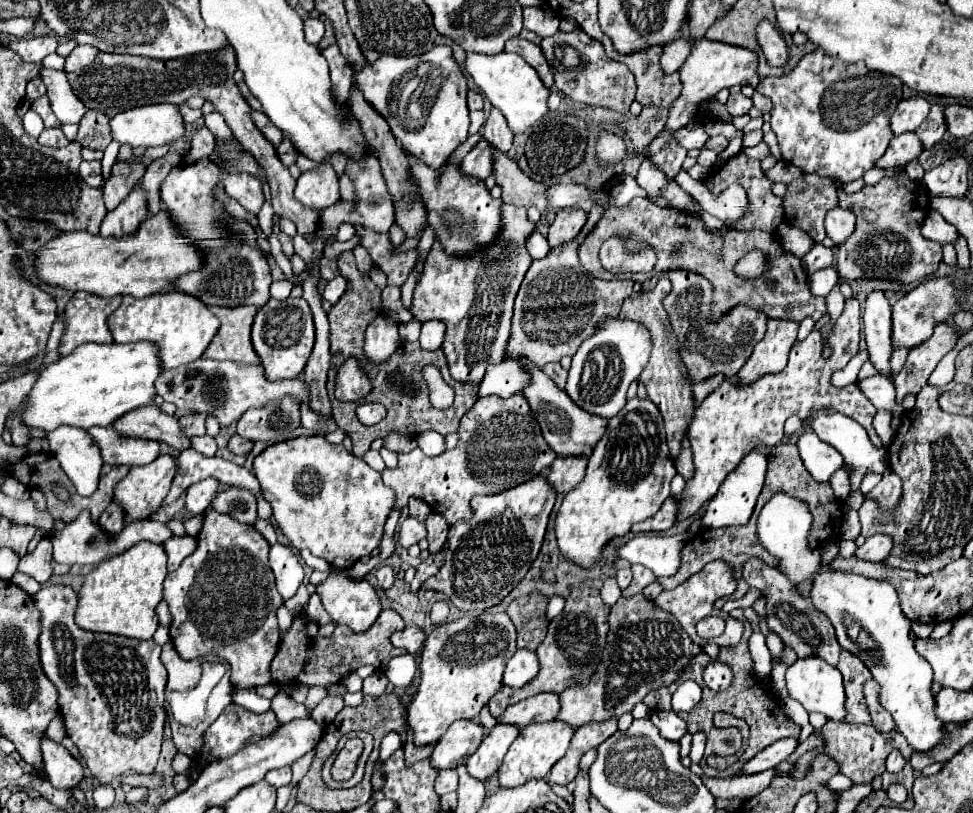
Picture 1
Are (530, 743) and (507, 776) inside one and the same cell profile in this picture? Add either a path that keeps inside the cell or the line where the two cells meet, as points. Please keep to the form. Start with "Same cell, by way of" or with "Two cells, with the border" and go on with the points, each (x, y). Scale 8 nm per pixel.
Same cell, by way of (517, 761)

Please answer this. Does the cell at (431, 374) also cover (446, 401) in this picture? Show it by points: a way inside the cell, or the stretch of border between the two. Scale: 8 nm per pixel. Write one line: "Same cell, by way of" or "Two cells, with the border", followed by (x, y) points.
Same cell, by way of (440, 388)

